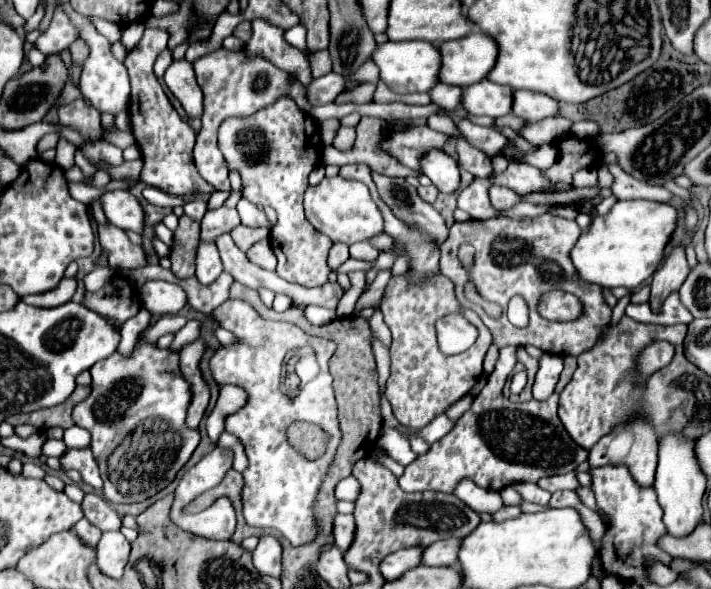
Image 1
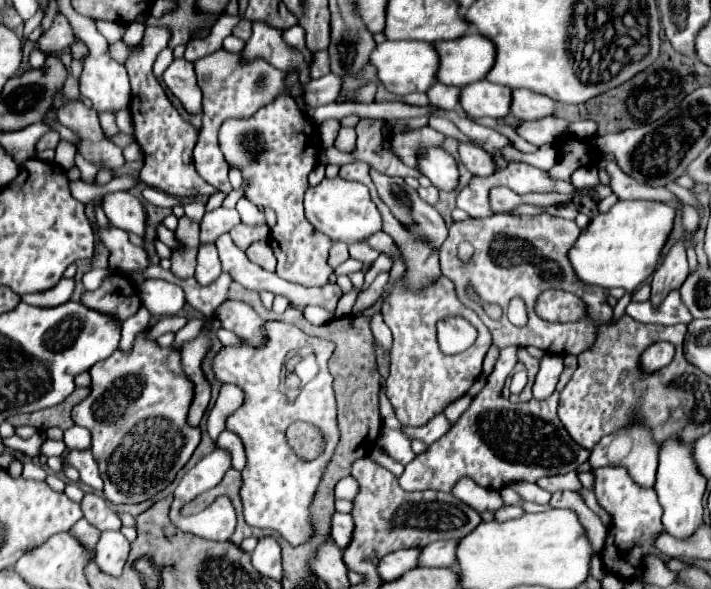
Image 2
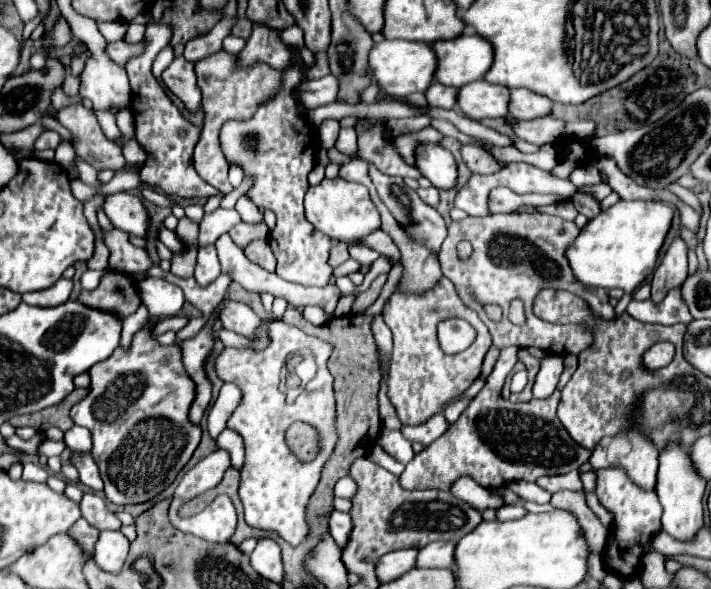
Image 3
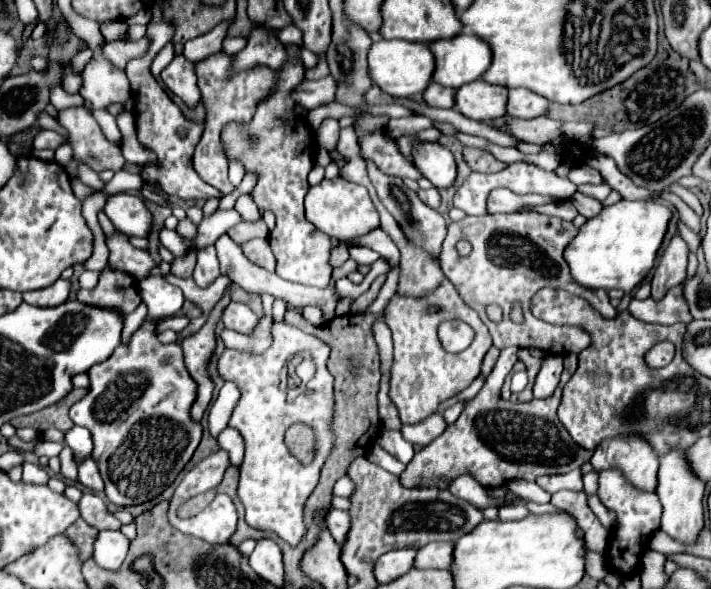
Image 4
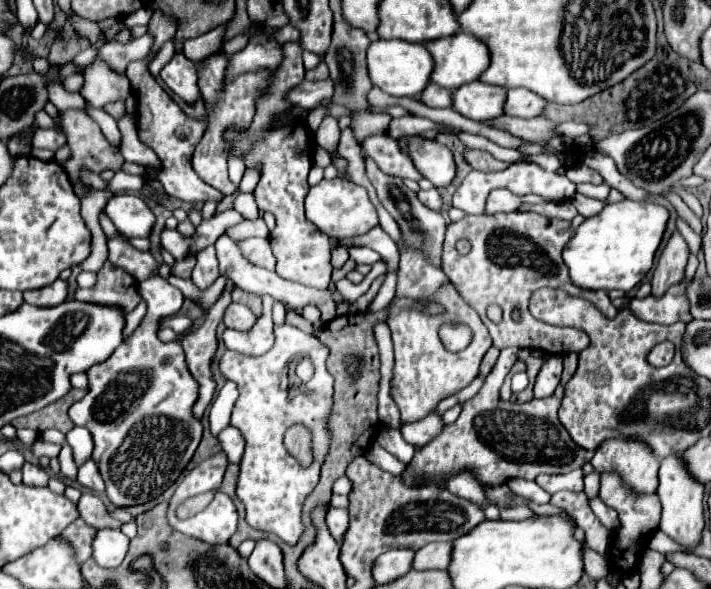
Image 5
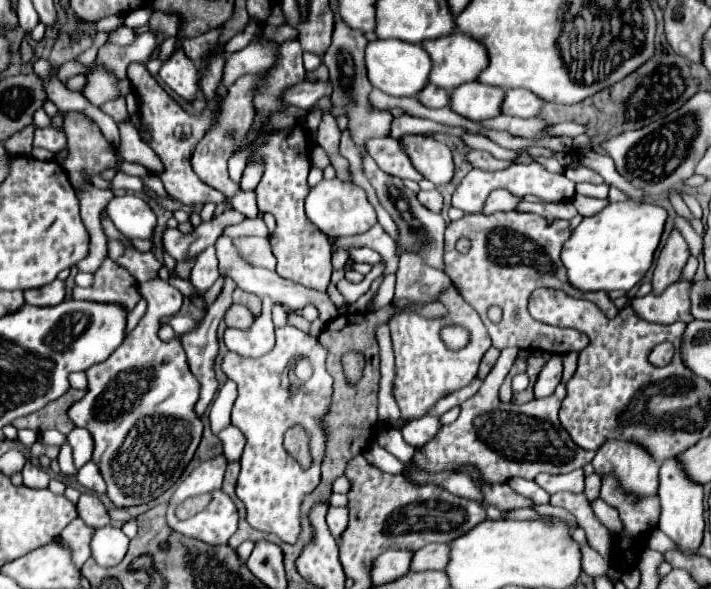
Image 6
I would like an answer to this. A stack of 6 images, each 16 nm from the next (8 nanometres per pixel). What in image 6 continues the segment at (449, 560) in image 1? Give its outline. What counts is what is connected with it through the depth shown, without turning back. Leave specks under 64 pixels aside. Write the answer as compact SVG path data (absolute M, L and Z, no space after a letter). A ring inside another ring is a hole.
M428 544L414 552L410 570L426 572L426 570L444 570L448 564L448 544Z

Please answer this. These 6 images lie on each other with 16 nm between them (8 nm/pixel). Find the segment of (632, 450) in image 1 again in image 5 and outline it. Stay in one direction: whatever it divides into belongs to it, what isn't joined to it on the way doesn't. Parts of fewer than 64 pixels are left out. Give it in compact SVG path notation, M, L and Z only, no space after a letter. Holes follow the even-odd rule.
M606 440L596 450L592 466L598 474L616 472L624 486L638 494L656 494L660 462L636 440Z

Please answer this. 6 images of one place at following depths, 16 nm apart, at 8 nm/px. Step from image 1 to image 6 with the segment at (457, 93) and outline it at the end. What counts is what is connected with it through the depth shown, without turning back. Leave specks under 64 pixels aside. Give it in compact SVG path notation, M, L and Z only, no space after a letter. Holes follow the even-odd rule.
M432 84L424 86L422 92L418 92L418 102L424 104L426 108L444 108L448 106L448 90L442 90L442 88L436 88Z

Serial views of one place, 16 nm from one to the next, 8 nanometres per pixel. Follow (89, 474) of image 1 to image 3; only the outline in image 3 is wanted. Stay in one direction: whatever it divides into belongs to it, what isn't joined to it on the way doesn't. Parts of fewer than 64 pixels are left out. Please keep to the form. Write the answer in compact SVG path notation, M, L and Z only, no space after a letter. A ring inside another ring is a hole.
M72 454L72 462L74 462L76 468L78 468L78 474L80 474L80 482L82 482L82 484L86 484L88 488L92 488L92 490L96 490L96 492L100 492L100 490L104 488L102 478L100 478L100 472L98 472L98 466L96 466L96 462L92 460L90 454L86 454L86 456Z

